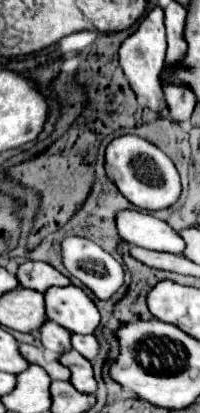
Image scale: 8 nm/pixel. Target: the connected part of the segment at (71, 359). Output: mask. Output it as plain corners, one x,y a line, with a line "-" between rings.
68,350
68,352
60,354
60,364
64,364
72,372
70,382
78,392
84,392
84,394
96,392
96,380
94,380
92,366
76,350

